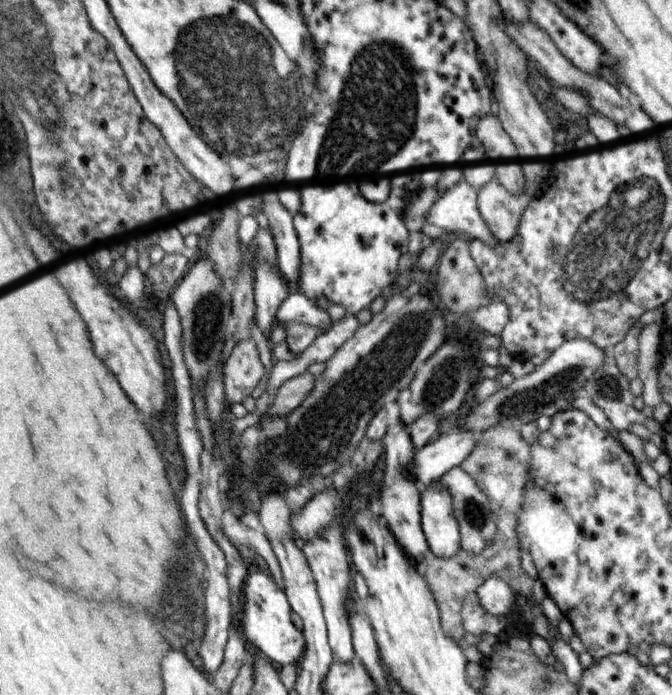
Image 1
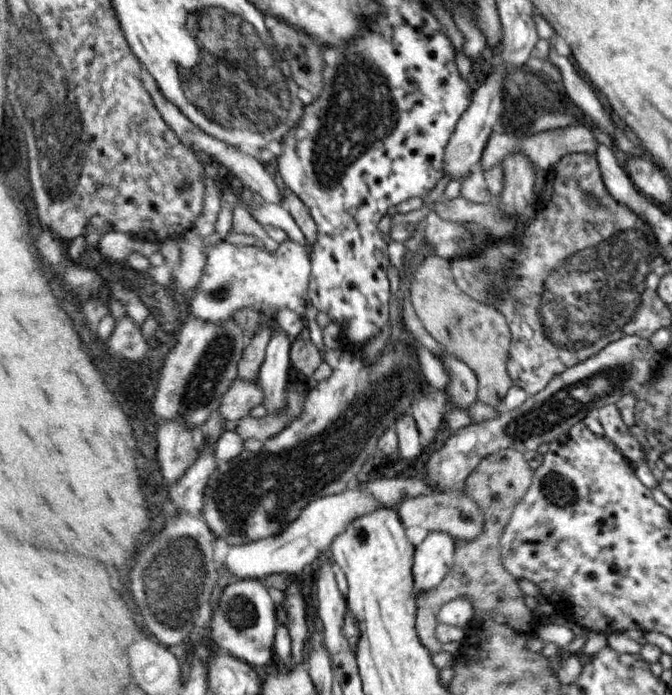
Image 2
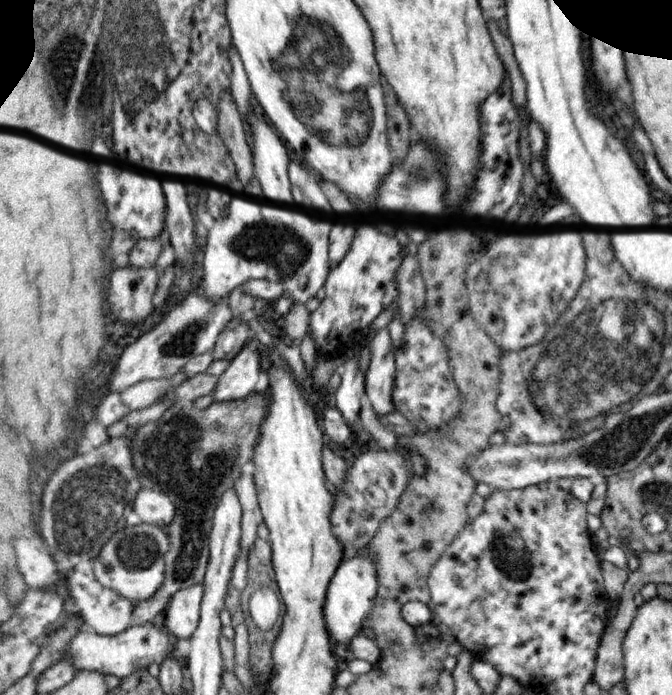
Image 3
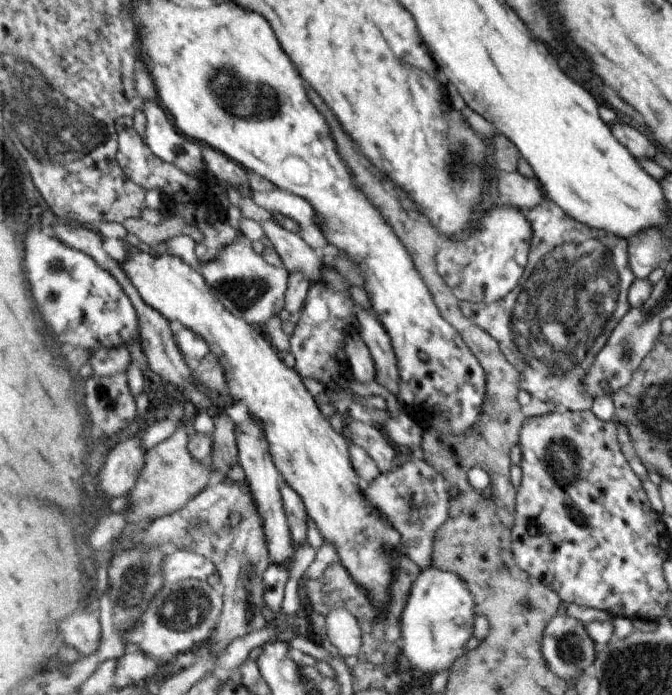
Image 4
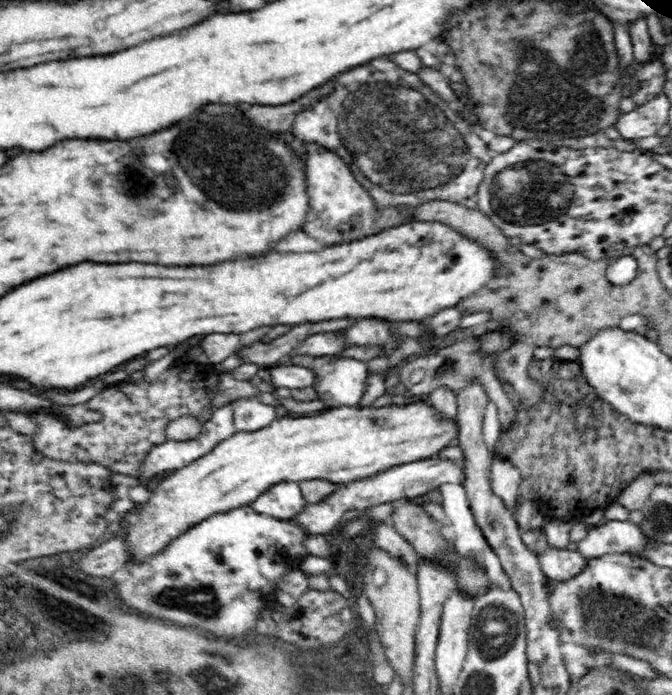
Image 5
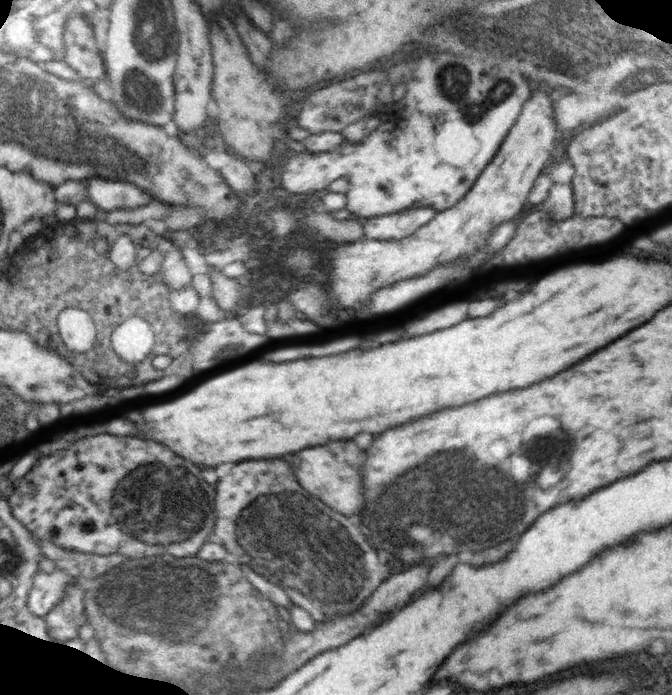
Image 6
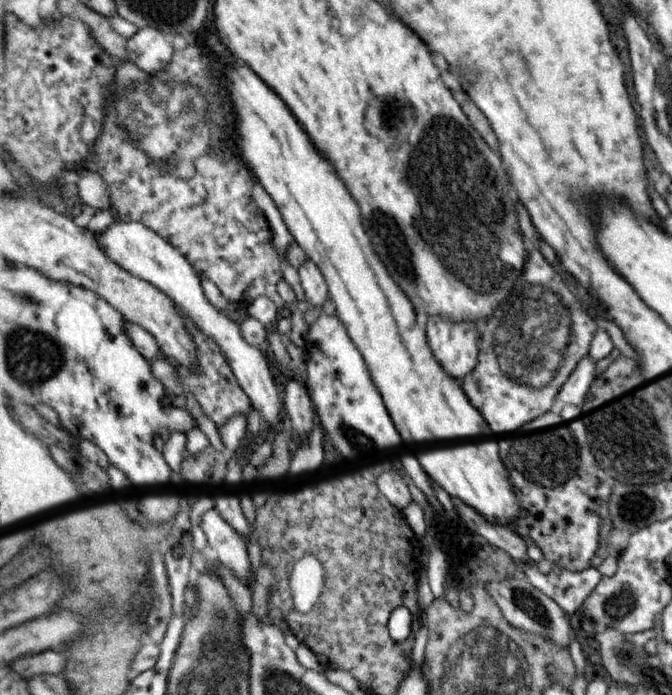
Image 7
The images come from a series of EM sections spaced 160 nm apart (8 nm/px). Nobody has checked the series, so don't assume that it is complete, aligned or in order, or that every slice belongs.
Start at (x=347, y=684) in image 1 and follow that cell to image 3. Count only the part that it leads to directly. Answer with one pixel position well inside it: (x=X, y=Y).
(x=136, y=649)

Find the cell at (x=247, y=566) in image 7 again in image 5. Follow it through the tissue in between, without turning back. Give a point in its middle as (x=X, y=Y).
(x=557, y=563)

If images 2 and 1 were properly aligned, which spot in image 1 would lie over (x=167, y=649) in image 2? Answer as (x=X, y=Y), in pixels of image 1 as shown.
(x=169, y=649)

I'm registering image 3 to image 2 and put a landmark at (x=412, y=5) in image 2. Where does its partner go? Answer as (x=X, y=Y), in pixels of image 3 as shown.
(x=509, y=57)

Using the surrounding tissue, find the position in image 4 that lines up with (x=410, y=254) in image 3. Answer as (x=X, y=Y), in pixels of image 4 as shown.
(x=380, y=257)

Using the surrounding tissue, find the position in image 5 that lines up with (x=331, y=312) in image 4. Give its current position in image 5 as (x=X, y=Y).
(x=304, y=345)

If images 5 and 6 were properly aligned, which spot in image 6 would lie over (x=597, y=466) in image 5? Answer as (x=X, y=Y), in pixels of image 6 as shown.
(x=50, y=281)

